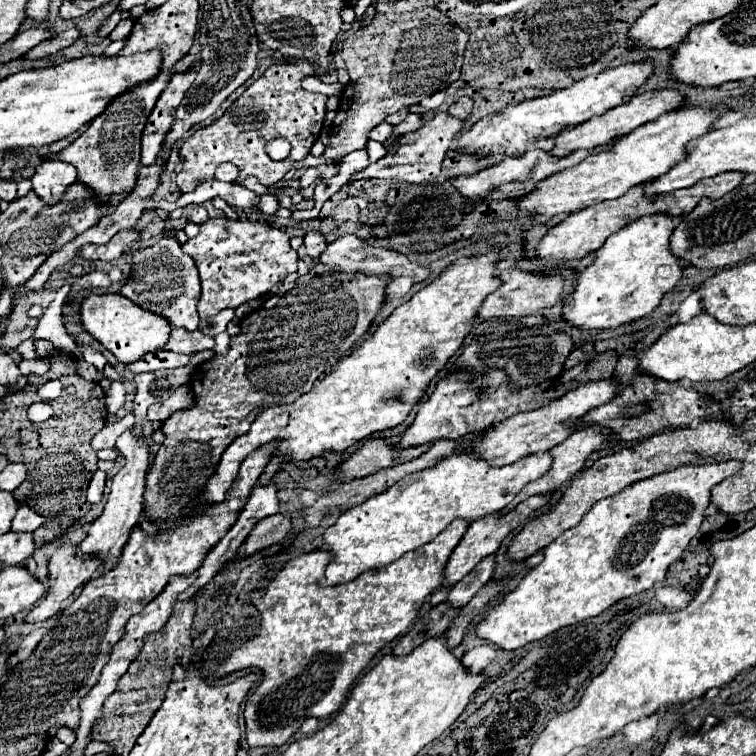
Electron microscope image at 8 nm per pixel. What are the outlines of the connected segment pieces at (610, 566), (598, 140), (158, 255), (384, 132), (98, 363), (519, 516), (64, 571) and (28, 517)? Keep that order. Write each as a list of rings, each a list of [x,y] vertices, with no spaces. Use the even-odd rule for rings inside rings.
[[[738,460],[684,466],[634,482],[622,492],[610,498],[602,498],[598,504],[592,506],[592,510],[584,514],[584,518],[574,528],[568,528],[544,548],[544,560],[536,568],[532,568],[518,582],[518,586],[502,598],[502,602],[498,602],[490,610],[490,614],[476,626],[476,636],[500,646],[502,650],[518,650],[530,642],[542,640],[544,636],[564,626],[572,626],[586,618],[594,618],[618,600],[644,592],[654,584],[662,582],[668,566],[684,554],[690,540],[698,532],[704,520],[704,510],[710,504],[712,486],[720,484],[724,478],[736,474],[738,470]]]
[[[654,90],[654,92],[644,92],[640,96],[634,96],[630,98],[628,102],[608,110],[606,114],[602,116],[592,116],[588,122],[580,124],[580,126],[574,126],[574,128],[566,128],[562,130],[556,138],[554,138],[554,148],[550,150],[550,154],[562,158],[562,156],[568,156],[576,150],[592,150],[596,146],[604,146],[604,144],[610,144],[614,138],[618,136],[624,136],[624,134],[630,134],[634,128],[638,126],[644,126],[646,122],[652,122],[656,120],[660,114],[664,112],[672,112],[672,110],[678,110],[682,106],[682,96],[678,90]]]
[[[166,236],[154,246],[136,250],[132,258],[130,278],[120,288],[120,294],[140,308],[166,318],[174,328],[184,328],[188,332],[198,330],[200,318],[196,312],[196,304],[200,300],[200,278],[194,260],[180,250],[176,238]]]
[[[382,122],[382,124],[378,124],[376,128],[372,128],[372,132],[370,132],[370,140],[384,142],[386,138],[390,138],[390,134],[392,134],[392,126],[386,124],[386,122]]]
[[[78,344],[78,350],[82,352],[82,356],[84,356],[84,360],[86,362],[90,362],[98,372],[100,372],[100,378],[98,380],[102,380],[104,378],[104,366],[108,364],[108,360],[98,352],[98,350],[94,350],[94,348],[90,348],[90,346],[82,346],[82,344]]]
[[[532,496],[532,498],[524,500],[520,506],[516,506],[512,512],[508,512],[508,514],[504,514],[504,516],[492,514],[492,516],[484,516],[484,518],[472,522],[472,524],[468,526],[466,534],[462,536],[462,540],[458,542],[458,546],[454,548],[450,560],[448,560],[446,568],[444,568],[444,582],[442,582],[442,586],[444,586],[444,588],[452,588],[452,586],[458,584],[466,574],[470,574],[478,562],[482,562],[486,556],[492,556],[492,554],[500,548],[502,540],[504,540],[514,528],[518,528],[534,510],[542,508],[542,506],[548,502],[548,498],[550,498],[550,496]]]
[[[62,544],[50,560],[48,566],[48,592],[44,598],[28,612],[24,622],[38,624],[46,622],[60,612],[62,602],[72,596],[82,584],[92,580],[94,572],[100,568],[98,558],[82,558],[72,552],[70,544]]]
[[[22,506],[22,508],[18,508],[18,512],[12,520],[12,532],[20,532],[20,534],[22,532],[34,532],[42,524],[44,524],[44,516],[36,514],[28,506]]]

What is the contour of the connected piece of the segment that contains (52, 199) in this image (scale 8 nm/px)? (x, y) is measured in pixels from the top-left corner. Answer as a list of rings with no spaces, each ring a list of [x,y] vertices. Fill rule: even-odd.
[[[44,160],[38,168],[36,174],[32,178],[32,190],[36,192],[36,196],[52,206],[58,204],[62,194],[68,190],[68,186],[72,186],[76,182],[76,168],[72,164],[66,162],[58,162],[58,160]]]

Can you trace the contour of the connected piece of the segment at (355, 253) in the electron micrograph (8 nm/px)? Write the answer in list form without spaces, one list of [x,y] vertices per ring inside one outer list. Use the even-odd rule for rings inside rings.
[[[342,236],[340,240],[328,244],[326,252],[320,256],[322,264],[334,264],[344,268],[344,272],[372,272],[372,274],[390,274],[390,276],[410,276],[414,282],[430,278],[430,270],[418,264],[412,264],[406,256],[370,246],[368,242],[356,236]]]

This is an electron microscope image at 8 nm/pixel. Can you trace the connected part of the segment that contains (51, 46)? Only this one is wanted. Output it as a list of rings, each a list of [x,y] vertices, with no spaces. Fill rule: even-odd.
[[[70,28],[70,30],[66,30],[66,32],[58,34],[58,36],[50,38],[50,40],[40,42],[40,44],[38,44],[38,46],[34,46],[30,52],[26,52],[26,54],[24,54],[24,58],[28,58],[28,60],[40,60],[40,58],[52,56],[54,52],[58,52],[58,50],[62,50],[62,48],[66,48],[66,46],[74,44],[74,42],[78,40],[78,36],[80,36],[78,28]]]

